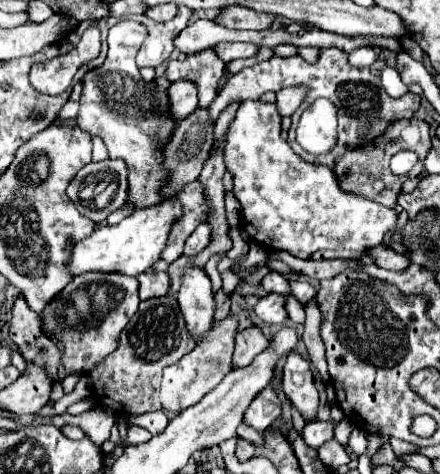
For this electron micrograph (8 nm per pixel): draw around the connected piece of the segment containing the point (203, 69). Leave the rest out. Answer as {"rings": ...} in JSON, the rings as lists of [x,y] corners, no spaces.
{"rings":[[[210,49],[188,55],[178,69],[180,79],[190,79],[198,85],[200,107],[208,107],[214,101],[218,81],[222,75],[224,75],[224,61],[218,59]]]}

